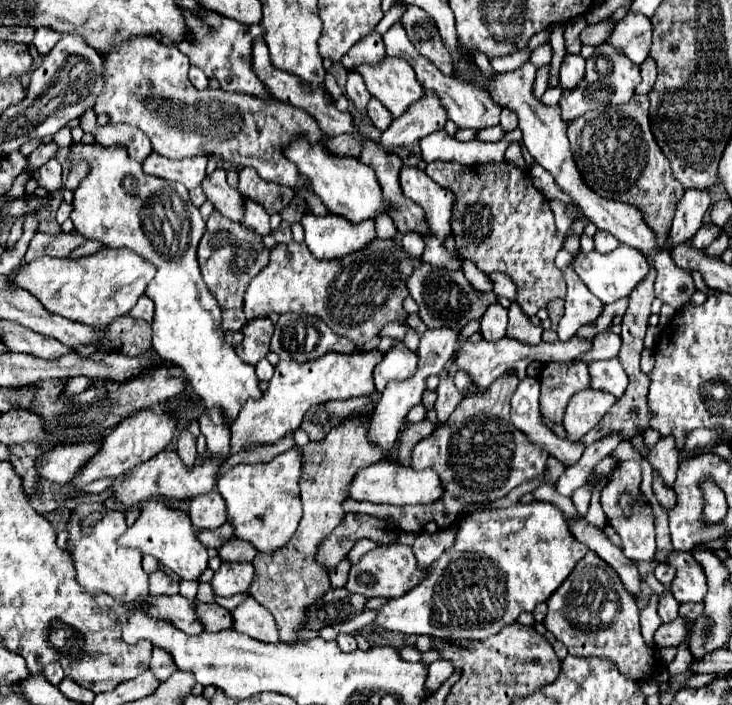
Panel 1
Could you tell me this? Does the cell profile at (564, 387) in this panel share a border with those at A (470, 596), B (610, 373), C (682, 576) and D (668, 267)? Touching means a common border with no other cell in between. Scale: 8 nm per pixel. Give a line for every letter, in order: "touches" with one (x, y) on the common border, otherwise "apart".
A: apart
B: touches (589, 374)
C: apart
D: apart

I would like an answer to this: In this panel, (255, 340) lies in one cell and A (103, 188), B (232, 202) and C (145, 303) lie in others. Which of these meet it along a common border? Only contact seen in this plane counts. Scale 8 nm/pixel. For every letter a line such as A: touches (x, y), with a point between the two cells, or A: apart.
A: touches (241, 357)
B: apart
C: apart

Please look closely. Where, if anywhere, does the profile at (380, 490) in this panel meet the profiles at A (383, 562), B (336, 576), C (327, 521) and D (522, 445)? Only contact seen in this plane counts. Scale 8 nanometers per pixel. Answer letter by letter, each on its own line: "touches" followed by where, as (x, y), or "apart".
A: apart
B: apart
C: touches (357, 474)
D: touches (408, 504)

